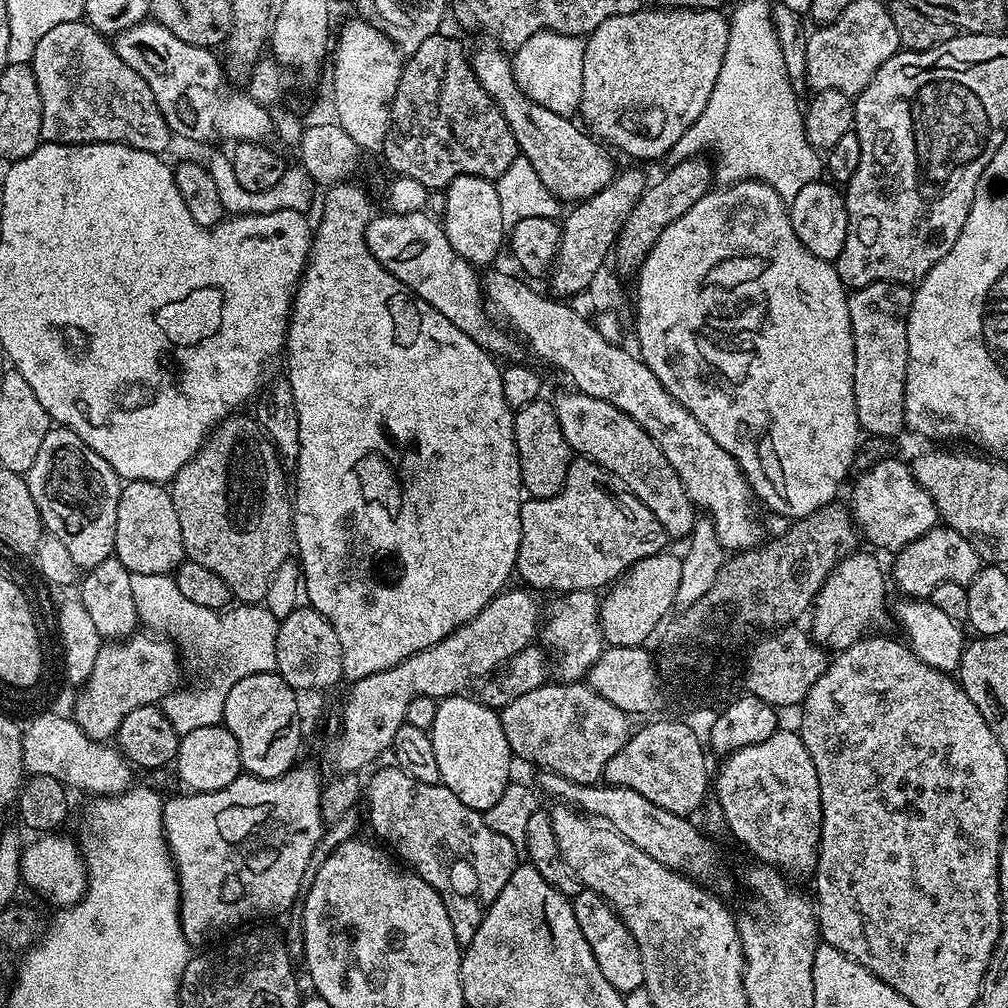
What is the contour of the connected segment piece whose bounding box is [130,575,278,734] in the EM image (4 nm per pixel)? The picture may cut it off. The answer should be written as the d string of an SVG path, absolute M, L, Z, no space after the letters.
M132 575L130 586L136 599L140 624L171 640L186 664L188 659L190 667L200 672L209 672L204 680L205 688L181 687L164 697L164 713L166 718L170 718L170 724L176 732L183 734L198 730L201 726L221 723L224 719L226 694L230 694L230 686L234 686L234 682L250 674L276 671L278 622L268 608L260 604L245 604L231 610L197 606L183 596L171 575Z

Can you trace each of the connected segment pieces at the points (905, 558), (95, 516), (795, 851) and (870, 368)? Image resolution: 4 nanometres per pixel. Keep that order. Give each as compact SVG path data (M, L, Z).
M937 526L931 528L922 538L907 544L895 553L892 564L892 574L890 576L896 579L898 587L904 591L903 595L908 598L928 598L938 586L946 582L971 584L973 578L980 573L982 561L980 555L958 534L953 528L947 526Z
M53 426L49 428L46 439L38 450L38 458L34 458L34 466L26 473L28 489L40 511L40 519L44 521L45 529L66 546L70 558L82 570L98 566L98 562L113 559L116 547L114 546L114 522L118 522L118 494L122 487L121 477L102 458L102 454L94 454L78 434L69 428Z
M777 730L766 738L766 742L758 742L754 746L746 746L737 752L731 752L723 761L720 773L714 776L714 798L722 806L722 814L728 823L727 831L732 832L732 836L740 844L745 844L750 851L757 857L755 858L761 864L767 864L769 868L777 868L784 873L785 877L797 878L796 876L811 877L816 870L818 862L818 850L820 849L820 823L822 822L822 806L820 805L820 791L818 790L818 770L814 770L814 762L802 742L799 731L784 732Z
M888 280L874 282L870 286L855 289L848 297L850 310L850 326L854 338L854 406L858 410L858 422L865 433L872 436L896 436L900 431L905 431L904 422L904 395L906 394L906 366L908 365L908 315L912 305L913 289L907 284L892 284Z

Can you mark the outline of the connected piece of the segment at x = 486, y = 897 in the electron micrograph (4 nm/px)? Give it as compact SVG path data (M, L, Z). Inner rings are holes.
M395 766L380 768L366 780L366 804L367 800L368 820L373 830L407 867L434 886L442 898L446 914L450 914L450 926L454 926L454 938L461 946L474 942L474 934L478 934L478 926L482 926L494 898L502 894L502 886L510 882L510 874L518 866L518 853L510 839L492 830L481 813L466 806L444 783L418 782L418 778L410 778L410 774Z

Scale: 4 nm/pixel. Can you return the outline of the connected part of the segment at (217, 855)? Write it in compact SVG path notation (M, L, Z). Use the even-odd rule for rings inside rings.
M293 766L286 775L273 780L248 782L252 784L244 784L245 782L235 780L230 782L230 786L226 786L217 792L192 792L191 794L184 794L188 796L176 796L173 800L165 799L163 801L164 835L168 838L168 851L172 853L172 862L176 866L176 881L180 887L180 925L184 931L184 937L190 942L196 942L203 936L210 935L211 932L220 932L223 928L230 927L232 920L236 924L244 924L240 926L248 926L253 922L263 921L260 919L264 915L276 916L279 912L286 911L295 900L297 903L298 897L305 887L304 875L307 866L306 848L304 852L304 824L312 824L313 837L316 838L323 836L326 827L320 809L322 779L320 780L319 774L314 769L300 767Z

